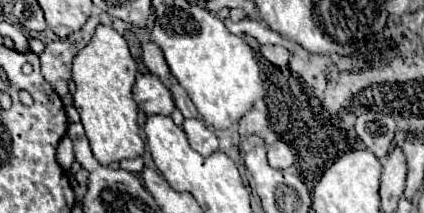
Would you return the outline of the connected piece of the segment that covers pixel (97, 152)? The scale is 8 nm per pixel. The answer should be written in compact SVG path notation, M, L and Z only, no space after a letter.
M100 24L90 40L72 62L72 80L76 84L74 108L80 114L80 122L90 140L92 154L102 166L120 162L124 158L136 158L144 152L144 140L138 128L138 108L132 100L132 84L136 76L136 62L130 56L126 40L110 26Z

